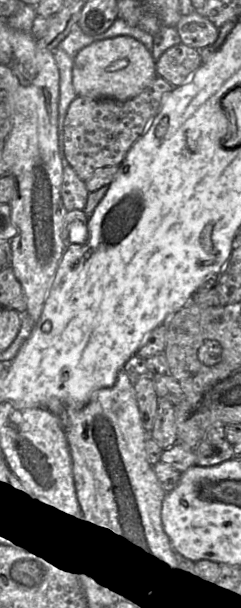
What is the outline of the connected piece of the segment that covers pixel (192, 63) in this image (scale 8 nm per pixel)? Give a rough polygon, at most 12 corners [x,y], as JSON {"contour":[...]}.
{"contour":[[180,43],[157,61],[157,76],[175,88],[201,64],[198,50]]}

